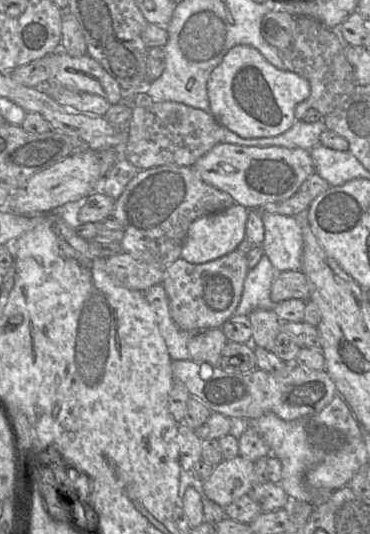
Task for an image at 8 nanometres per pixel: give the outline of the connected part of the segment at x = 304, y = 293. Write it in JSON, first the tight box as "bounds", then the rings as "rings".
{"bounds":[270,270,310,304],"rings":[[[300,270],[278,272],[271,284],[270,298],[273,304],[288,299],[310,300],[310,284]]]}

